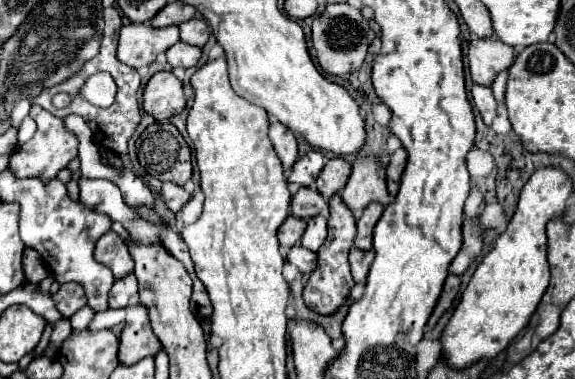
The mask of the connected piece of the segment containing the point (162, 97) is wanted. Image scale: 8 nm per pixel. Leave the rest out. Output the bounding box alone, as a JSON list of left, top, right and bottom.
[143,71,187,119]

